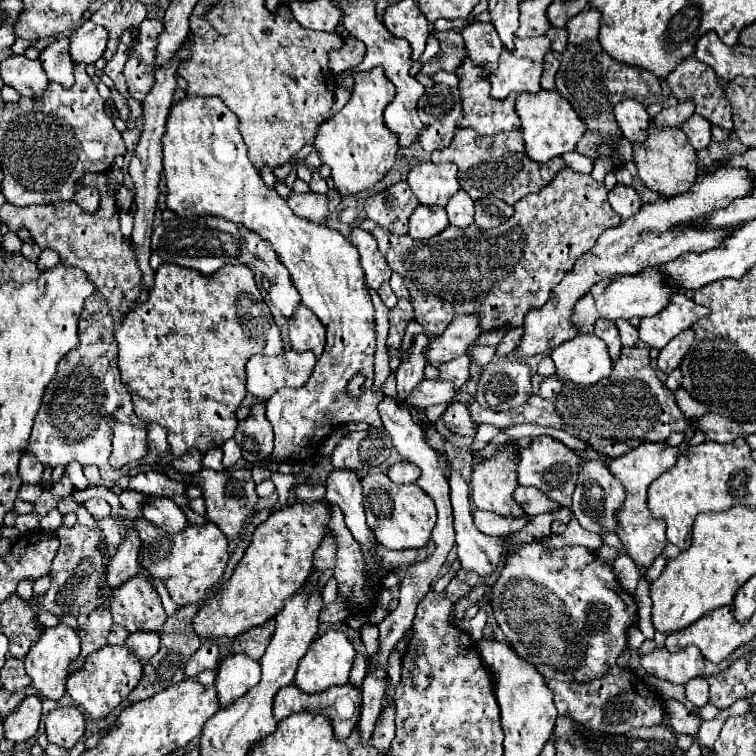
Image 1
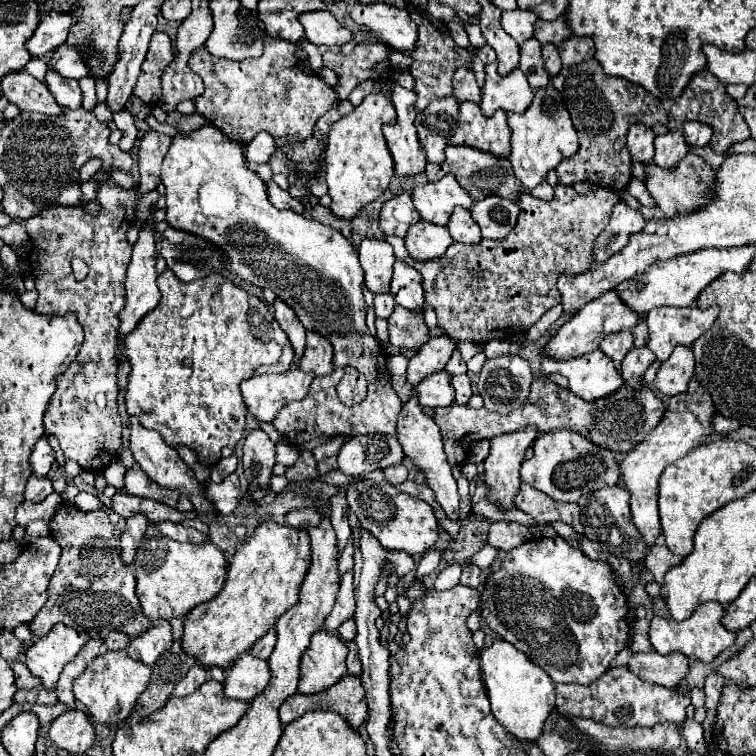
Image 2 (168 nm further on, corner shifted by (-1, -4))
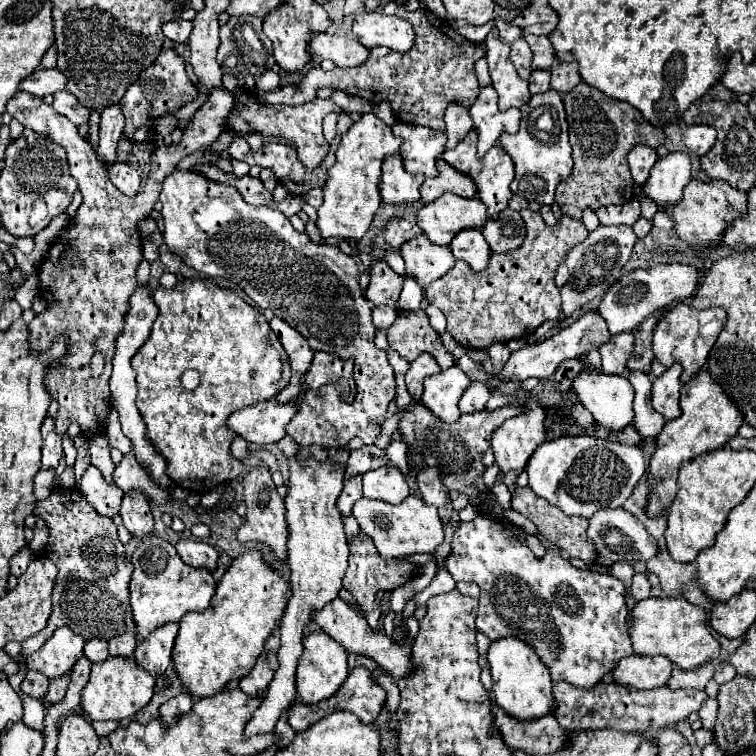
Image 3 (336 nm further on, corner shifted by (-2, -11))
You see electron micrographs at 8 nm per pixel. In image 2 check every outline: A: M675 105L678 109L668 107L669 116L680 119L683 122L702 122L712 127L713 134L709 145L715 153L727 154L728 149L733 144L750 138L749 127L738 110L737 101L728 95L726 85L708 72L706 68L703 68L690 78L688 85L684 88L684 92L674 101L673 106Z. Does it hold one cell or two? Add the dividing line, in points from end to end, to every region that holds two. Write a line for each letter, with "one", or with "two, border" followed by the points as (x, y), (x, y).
A: one

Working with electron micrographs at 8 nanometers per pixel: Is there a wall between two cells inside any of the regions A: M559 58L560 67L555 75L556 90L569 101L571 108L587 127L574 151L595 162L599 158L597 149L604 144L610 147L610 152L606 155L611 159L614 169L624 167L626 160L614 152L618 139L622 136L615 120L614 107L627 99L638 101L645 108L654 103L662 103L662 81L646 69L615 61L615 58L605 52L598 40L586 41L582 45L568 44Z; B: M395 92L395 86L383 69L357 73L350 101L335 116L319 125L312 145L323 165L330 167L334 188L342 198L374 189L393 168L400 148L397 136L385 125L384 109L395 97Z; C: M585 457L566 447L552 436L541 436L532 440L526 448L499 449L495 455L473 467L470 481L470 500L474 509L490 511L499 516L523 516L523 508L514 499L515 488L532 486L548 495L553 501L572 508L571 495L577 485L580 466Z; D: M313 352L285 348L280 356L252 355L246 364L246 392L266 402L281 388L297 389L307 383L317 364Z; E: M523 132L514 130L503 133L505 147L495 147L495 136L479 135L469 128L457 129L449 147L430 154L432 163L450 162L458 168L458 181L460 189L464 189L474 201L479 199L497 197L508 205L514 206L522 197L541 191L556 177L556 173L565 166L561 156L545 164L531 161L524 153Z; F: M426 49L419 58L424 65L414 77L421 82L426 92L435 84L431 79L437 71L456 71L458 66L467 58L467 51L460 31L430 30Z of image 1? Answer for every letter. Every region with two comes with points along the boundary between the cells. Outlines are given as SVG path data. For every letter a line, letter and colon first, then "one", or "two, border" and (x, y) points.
A: one
B: one
C: two, border (518, 448), (517, 456), (519, 459), (516, 471), (519, 483)
D: one
E: one
F: two, border (430, 35), (436, 38), (438, 50), (424, 64)

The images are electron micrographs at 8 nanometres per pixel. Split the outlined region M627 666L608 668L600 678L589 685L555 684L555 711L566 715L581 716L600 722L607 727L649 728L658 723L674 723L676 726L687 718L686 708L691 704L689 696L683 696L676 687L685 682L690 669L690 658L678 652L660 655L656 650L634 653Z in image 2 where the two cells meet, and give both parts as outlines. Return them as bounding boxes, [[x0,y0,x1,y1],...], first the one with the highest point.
[[627,650,690,689],[555,666,690,728]]

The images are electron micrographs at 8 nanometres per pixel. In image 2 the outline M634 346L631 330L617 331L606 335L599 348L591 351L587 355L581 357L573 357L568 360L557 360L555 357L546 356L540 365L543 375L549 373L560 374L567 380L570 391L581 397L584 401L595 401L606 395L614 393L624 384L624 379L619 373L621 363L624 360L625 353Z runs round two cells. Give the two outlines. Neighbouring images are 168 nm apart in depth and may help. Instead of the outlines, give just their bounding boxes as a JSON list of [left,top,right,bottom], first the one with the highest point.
[[599,330,634,370],[540,348,625,402]]

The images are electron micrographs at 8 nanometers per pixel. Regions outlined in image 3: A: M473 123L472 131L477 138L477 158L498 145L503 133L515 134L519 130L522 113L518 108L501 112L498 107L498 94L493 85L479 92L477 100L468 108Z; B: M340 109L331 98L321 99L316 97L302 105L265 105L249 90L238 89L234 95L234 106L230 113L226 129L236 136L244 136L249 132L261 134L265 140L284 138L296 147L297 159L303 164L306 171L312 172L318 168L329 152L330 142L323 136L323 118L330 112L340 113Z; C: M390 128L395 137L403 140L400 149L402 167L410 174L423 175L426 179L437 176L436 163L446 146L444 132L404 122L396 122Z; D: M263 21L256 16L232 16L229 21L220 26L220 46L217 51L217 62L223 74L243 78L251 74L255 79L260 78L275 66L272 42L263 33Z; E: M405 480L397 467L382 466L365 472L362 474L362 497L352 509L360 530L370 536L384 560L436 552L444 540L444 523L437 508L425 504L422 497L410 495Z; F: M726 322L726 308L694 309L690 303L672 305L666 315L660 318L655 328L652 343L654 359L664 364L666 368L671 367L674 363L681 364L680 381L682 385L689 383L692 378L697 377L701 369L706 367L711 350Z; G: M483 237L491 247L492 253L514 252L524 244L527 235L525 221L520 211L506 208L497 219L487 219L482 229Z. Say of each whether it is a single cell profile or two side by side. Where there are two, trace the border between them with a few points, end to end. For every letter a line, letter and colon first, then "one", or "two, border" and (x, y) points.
A: one
B: one
C: one
D: one
E: two, border (409, 495), (397, 504), (362, 497)
F: one
G: one

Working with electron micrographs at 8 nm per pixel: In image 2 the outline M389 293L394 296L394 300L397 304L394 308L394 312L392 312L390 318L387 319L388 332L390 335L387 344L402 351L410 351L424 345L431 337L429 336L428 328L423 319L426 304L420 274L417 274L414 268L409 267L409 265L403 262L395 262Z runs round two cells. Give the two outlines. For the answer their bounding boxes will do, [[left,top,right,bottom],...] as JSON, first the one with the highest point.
[[389,262,426,314],[387,306,431,351]]

